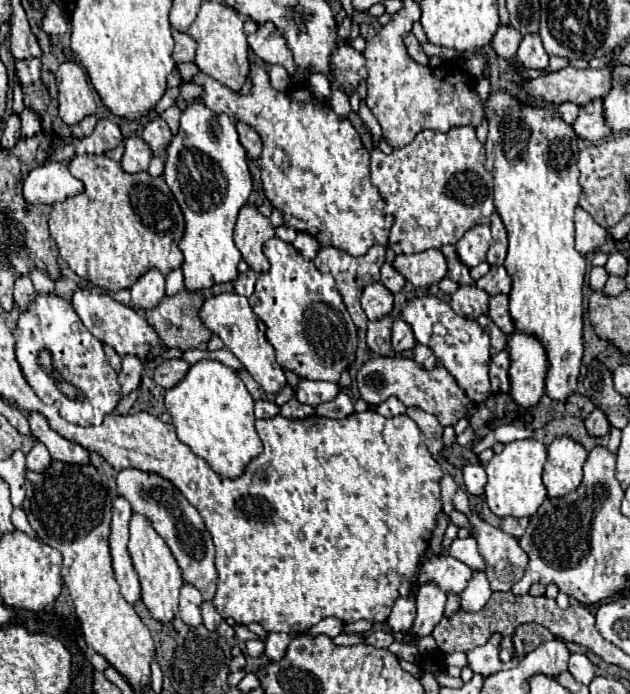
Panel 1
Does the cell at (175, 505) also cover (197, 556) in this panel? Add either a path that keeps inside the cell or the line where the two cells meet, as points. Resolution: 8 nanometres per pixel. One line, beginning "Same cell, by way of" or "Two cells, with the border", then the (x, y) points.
Same cell, by way of (181, 531)

